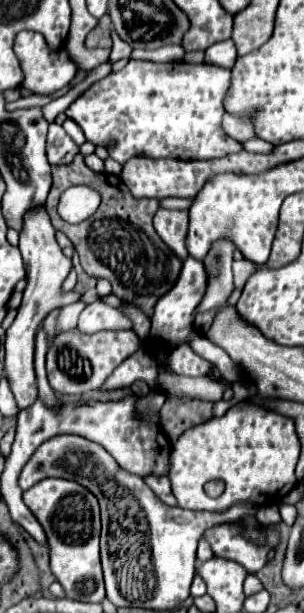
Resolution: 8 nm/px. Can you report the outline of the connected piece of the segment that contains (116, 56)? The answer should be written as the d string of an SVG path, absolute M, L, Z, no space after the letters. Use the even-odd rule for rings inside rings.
M114 30L111 31L111 39L113 45L111 52L115 53L111 53L109 58L110 62L116 62L122 58L128 58L132 52L132 47L118 37L118 34Z

